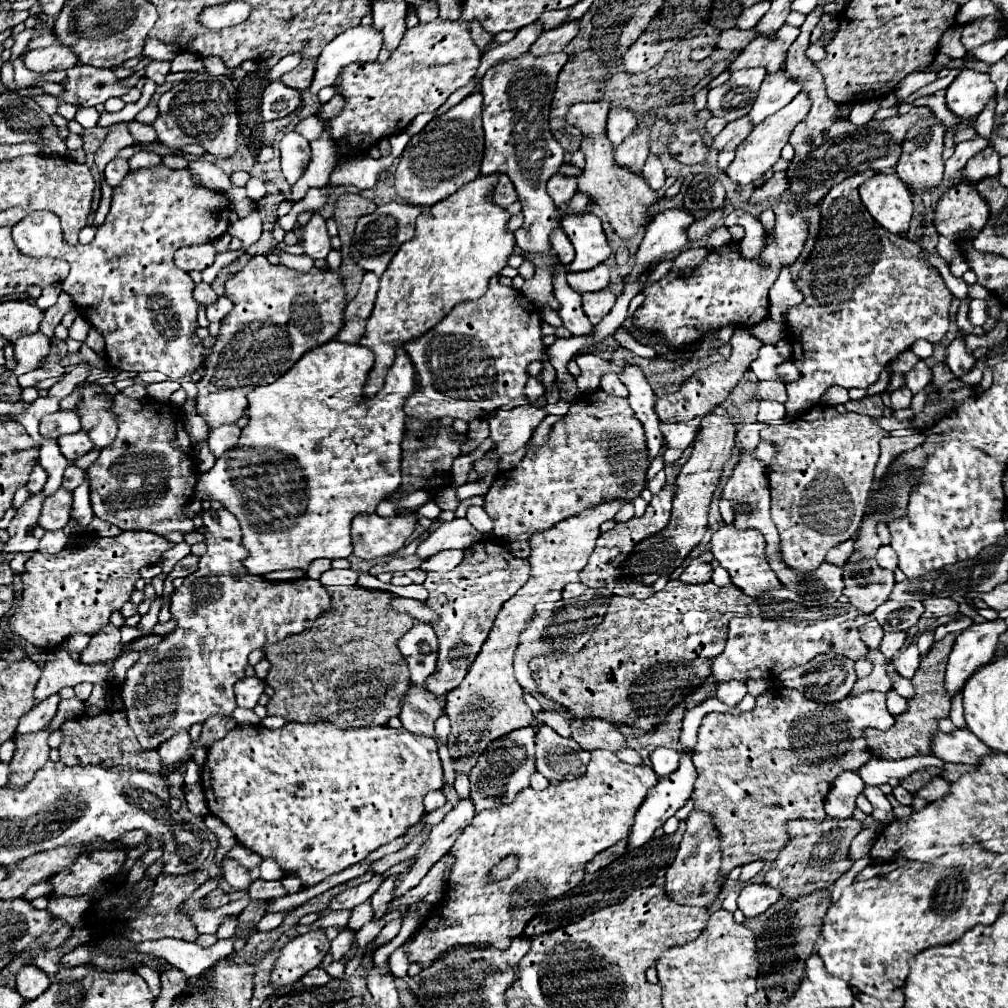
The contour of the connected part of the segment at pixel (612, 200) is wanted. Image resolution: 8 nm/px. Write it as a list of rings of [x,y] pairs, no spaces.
[[[606,99],[590,101],[590,103],[576,103],[576,105],[572,105],[568,109],[566,121],[572,127],[578,127],[582,131],[580,151],[586,157],[586,169],[578,177],[578,189],[588,193],[592,197],[592,201],[602,207],[602,211],[606,213],[610,225],[614,227],[614,231],[622,239],[628,239],[628,237],[636,235],[638,229],[648,221],[648,217],[650,217],[648,209],[650,209],[652,203],[658,201],[658,197],[642,177],[616,167],[614,147],[612,147],[612,143],[610,143],[610,139],[606,135],[608,109],[610,109],[610,103]]]

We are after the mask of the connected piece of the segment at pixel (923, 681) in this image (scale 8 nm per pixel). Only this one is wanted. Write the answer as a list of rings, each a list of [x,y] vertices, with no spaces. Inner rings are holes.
[[[940,663],[938,669],[934,667],[918,667],[914,679],[914,689],[920,691],[914,699],[908,701],[910,709],[904,715],[896,717],[896,723],[888,731],[866,731],[868,747],[872,753],[884,753],[890,759],[902,759],[902,757],[914,757],[914,755],[928,755],[930,753],[930,739],[932,733],[938,729],[938,719],[948,717],[950,713],[950,697],[944,689],[944,665]]]

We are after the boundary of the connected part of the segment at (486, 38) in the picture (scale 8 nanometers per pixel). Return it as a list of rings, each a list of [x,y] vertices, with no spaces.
[[[470,21],[468,25],[470,25],[470,29],[472,29],[472,39],[474,39],[476,45],[480,47],[480,51],[482,51],[488,43],[492,43],[492,35],[488,35],[484,29],[480,29],[480,23],[478,23],[478,21]]]

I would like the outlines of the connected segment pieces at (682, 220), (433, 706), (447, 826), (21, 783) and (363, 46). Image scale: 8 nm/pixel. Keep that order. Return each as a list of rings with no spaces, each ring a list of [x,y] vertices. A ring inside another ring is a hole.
[[[668,209],[658,213],[648,225],[646,237],[636,253],[636,269],[624,281],[636,281],[636,277],[654,263],[654,259],[680,251],[688,243],[686,229],[692,225],[692,215],[684,209]]]
[[[410,685],[408,693],[404,695],[400,721],[406,731],[414,735],[434,737],[434,721],[440,717],[442,707],[438,697],[426,689]]]
[[[460,799],[458,805],[446,815],[446,819],[442,823],[438,823],[432,829],[432,833],[428,835],[424,845],[416,851],[416,855],[412,857],[412,867],[406,873],[398,875],[392,899],[402,897],[406,891],[414,889],[424,879],[424,875],[430,871],[432,863],[438,863],[450,851],[456,837],[464,831],[464,827],[468,827],[468,823],[472,823],[472,817],[474,817],[472,799]]]
[[[48,731],[18,735],[16,739],[16,753],[10,761],[10,777],[8,787],[26,787],[28,781],[34,779],[36,771],[44,767],[48,761]]]
[[[374,25],[352,27],[334,37],[316,61],[316,73],[310,91],[316,95],[320,89],[334,85],[342,67],[354,61],[376,61],[382,47],[382,35]]]

